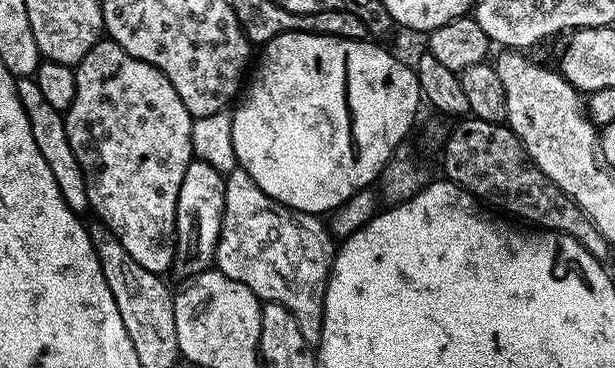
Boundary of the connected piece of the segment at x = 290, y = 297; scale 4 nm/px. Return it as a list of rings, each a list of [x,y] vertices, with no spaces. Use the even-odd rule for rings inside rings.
[[[238,168],[225,175],[225,211],[217,241],[216,269],[231,276],[231,280],[239,280],[239,284],[247,284],[247,288],[251,288],[262,303],[283,304],[283,308],[295,316],[299,332],[303,332],[303,340],[314,348],[321,342],[325,289],[329,273],[333,270],[334,253],[335,239],[318,215],[285,206],[267,196],[267,192],[263,192],[263,188],[259,188],[259,184],[255,184],[255,180],[251,180],[243,169]]]

